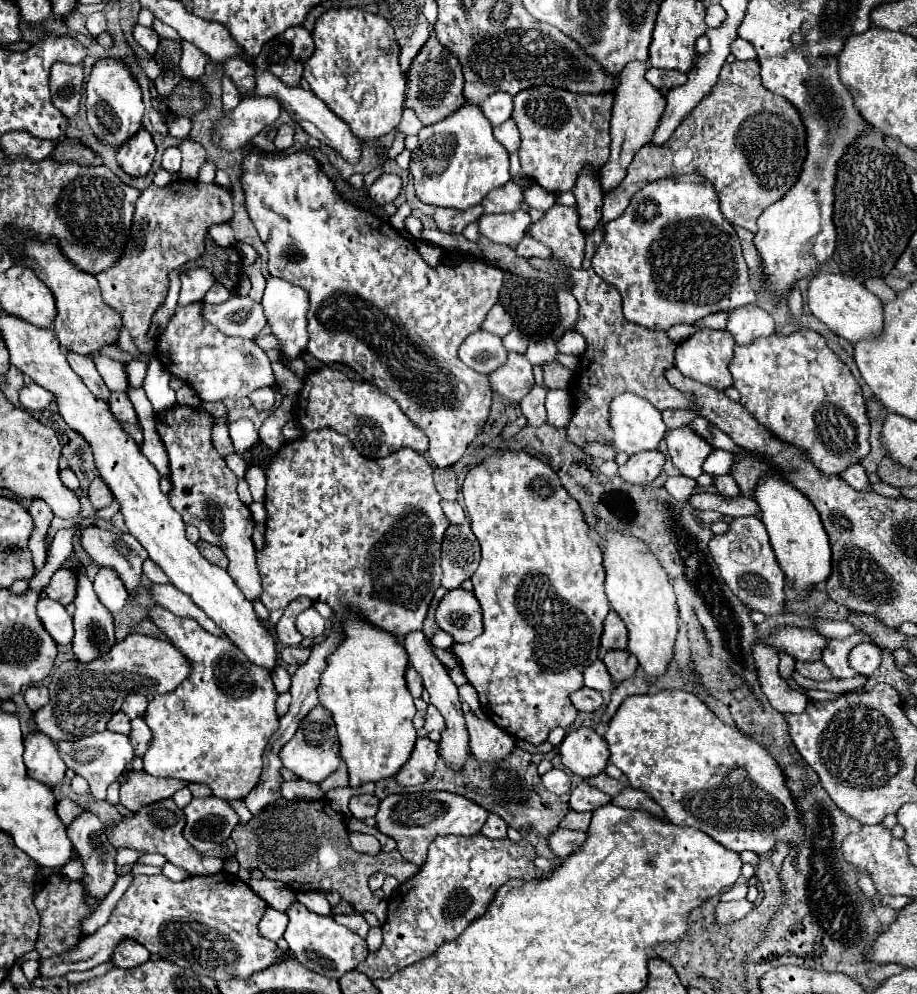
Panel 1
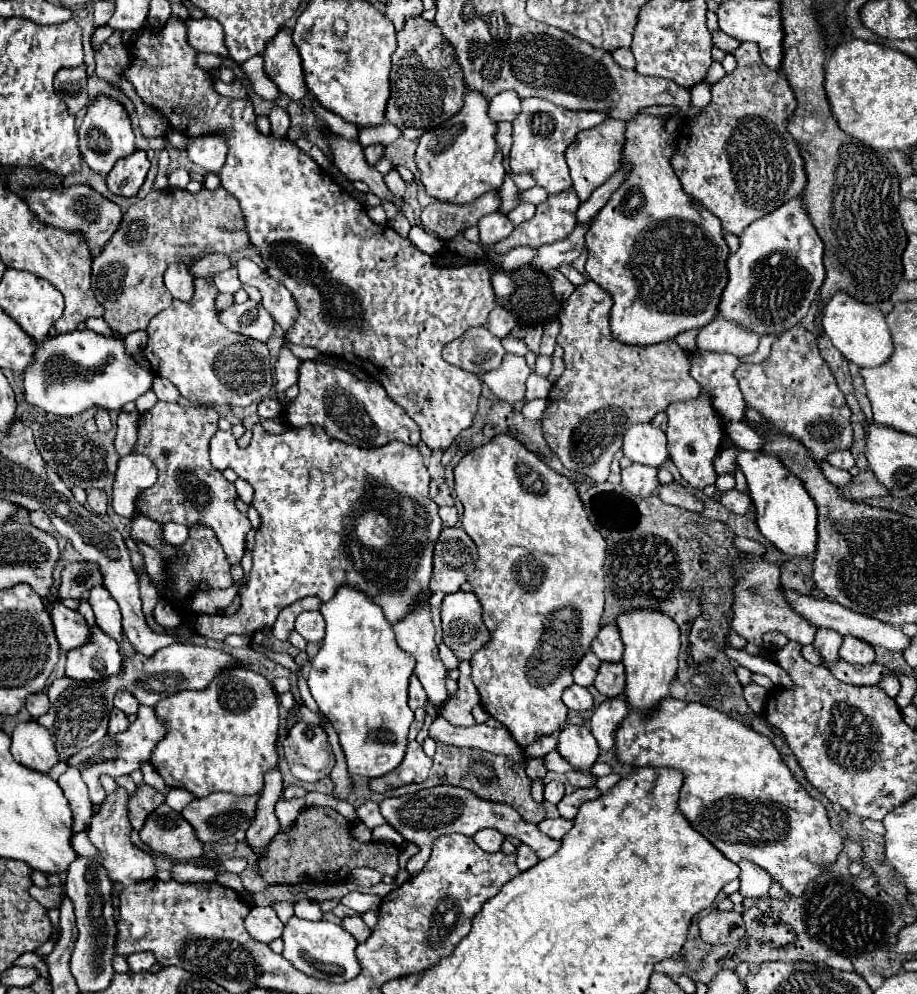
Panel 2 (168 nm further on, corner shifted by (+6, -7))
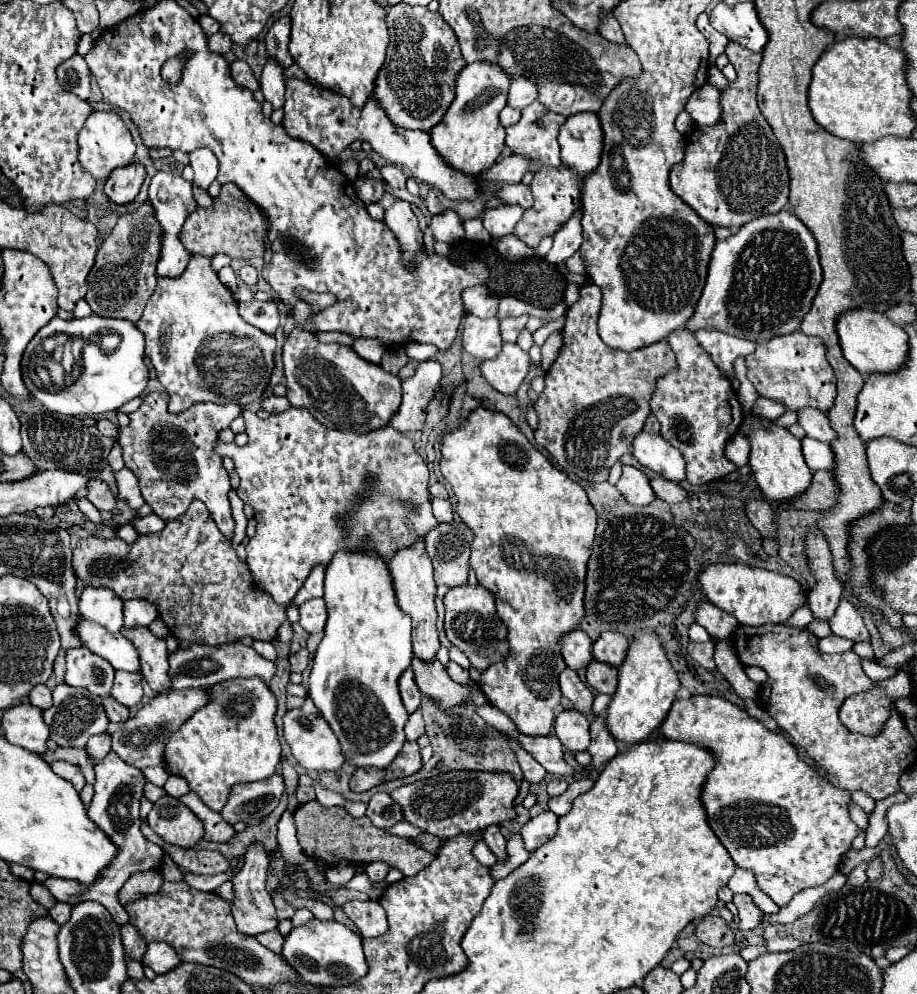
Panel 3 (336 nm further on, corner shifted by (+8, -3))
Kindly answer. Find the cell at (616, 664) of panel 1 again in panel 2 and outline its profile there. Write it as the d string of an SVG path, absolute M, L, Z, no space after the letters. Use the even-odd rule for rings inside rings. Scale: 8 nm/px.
M602 663L594 679L594 687L606 697L618 697L624 691L624 665Z

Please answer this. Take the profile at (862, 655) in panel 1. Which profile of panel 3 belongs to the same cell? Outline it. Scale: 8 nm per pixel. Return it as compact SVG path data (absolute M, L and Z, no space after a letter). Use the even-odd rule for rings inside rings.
M840 601L840 607L836 609L836 615L830 621L830 629L834 635L852 643L870 643L870 633L862 623L860 613L852 607L850 601Z

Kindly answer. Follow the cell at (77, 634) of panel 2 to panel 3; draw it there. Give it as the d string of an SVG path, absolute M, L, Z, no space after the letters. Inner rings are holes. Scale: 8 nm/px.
M80 615L76 623L76 637L88 647L92 653L102 655L112 663L114 669L136 673L140 671L138 653L132 643L122 633L108 633L102 625L96 625Z

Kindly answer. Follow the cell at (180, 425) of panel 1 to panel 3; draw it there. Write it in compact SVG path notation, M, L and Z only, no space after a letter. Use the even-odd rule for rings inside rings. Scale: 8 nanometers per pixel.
M166 393L144 395L140 409L128 415L130 425L122 427L118 435L124 463L138 475L142 497L158 517L166 521L176 519L194 499L200 499L208 507L220 533L226 539L234 537L234 517L228 501L230 479L222 467L222 459L212 453L212 445L218 433L238 415L240 405L232 403L196 403L184 413L170 415Z

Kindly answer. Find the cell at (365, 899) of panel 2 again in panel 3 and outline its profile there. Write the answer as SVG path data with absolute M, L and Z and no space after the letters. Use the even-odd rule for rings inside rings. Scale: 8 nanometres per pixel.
M340 861L338 865L330 867L326 871L326 879L332 883L332 885L338 885L338 887L346 887L346 883L354 877L356 873L356 863L350 863L350 861Z

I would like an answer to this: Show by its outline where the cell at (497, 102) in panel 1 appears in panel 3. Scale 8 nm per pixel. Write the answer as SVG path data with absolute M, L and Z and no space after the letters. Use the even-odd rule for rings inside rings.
M518 77L518 79L512 79L512 83L510 83L510 91L508 91L506 105L512 107L512 109L524 109L536 97L538 97L536 85L532 81L524 79L524 77Z

